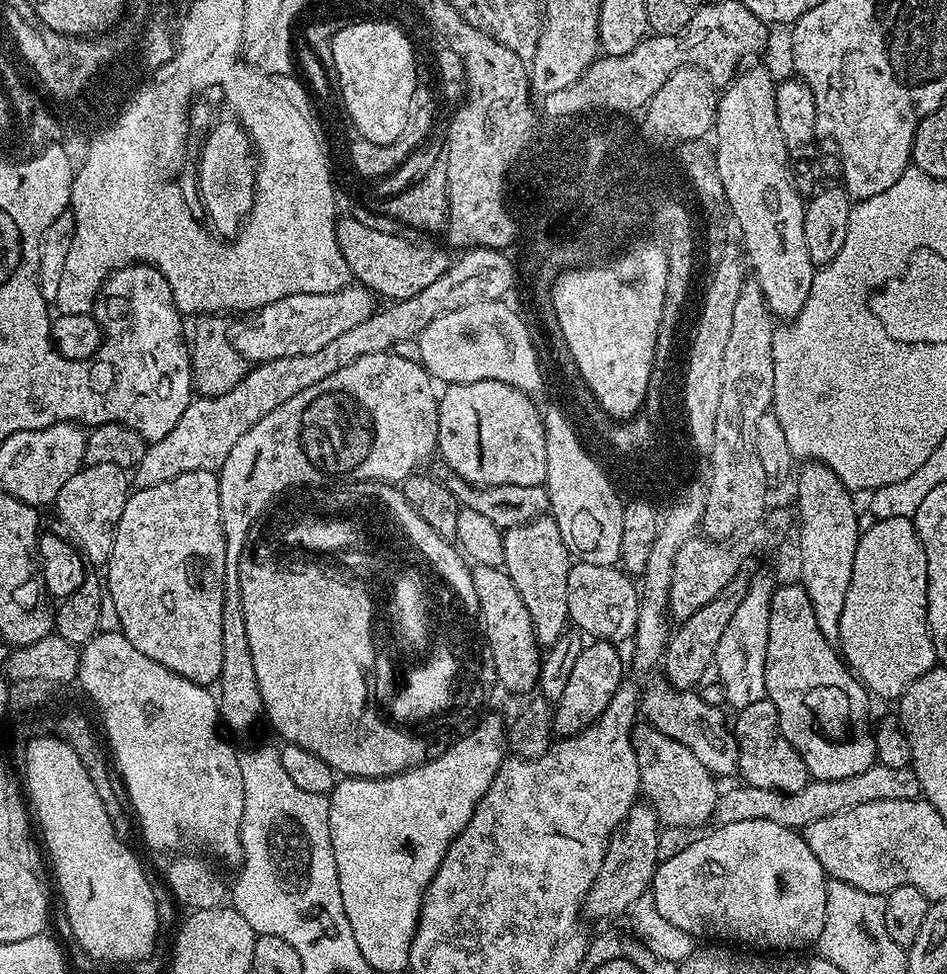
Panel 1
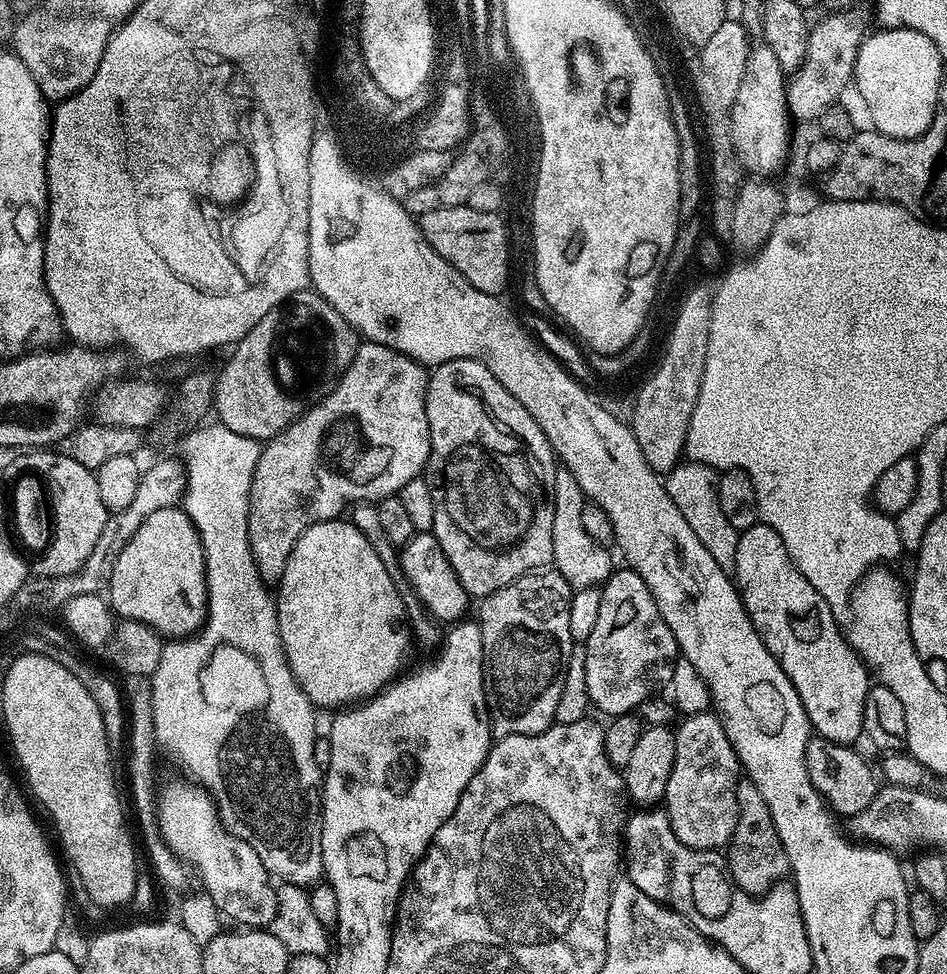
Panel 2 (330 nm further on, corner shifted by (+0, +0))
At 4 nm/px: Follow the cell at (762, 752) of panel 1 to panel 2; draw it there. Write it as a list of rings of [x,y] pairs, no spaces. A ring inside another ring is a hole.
[[[819,734],[813,735],[806,746],[806,770],[810,774],[810,782],[828,807],[840,818],[849,818],[866,810],[878,789],[877,773],[874,768],[872,773],[871,766],[855,752],[856,750],[846,744],[836,744]]]

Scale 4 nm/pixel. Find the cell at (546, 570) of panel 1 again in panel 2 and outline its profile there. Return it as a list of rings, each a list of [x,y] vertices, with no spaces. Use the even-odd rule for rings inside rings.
[[[537,570],[479,601],[486,711],[496,740],[538,734],[552,727],[574,643],[570,634],[573,591],[559,572]]]

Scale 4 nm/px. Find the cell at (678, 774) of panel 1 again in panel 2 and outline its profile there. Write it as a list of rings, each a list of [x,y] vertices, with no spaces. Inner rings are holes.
[[[747,778],[741,779],[736,786],[736,797],[738,798],[738,822],[732,841],[726,846],[726,867],[732,881],[742,891],[759,898],[789,875],[786,850],[782,850],[778,830],[774,830],[774,818],[770,818],[770,806],[766,798],[758,794],[758,786],[754,786]]]

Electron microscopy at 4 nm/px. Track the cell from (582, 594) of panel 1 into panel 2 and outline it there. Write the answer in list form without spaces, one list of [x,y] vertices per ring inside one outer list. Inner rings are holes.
[[[566,470],[557,471],[552,487],[552,505],[554,506],[554,526],[552,527],[552,564],[560,577],[573,588],[594,588],[603,585],[612,575],[614,565],[609,549],[594,542],[588,533],[588,524],[584,520],[586,497],[582,486]]]

